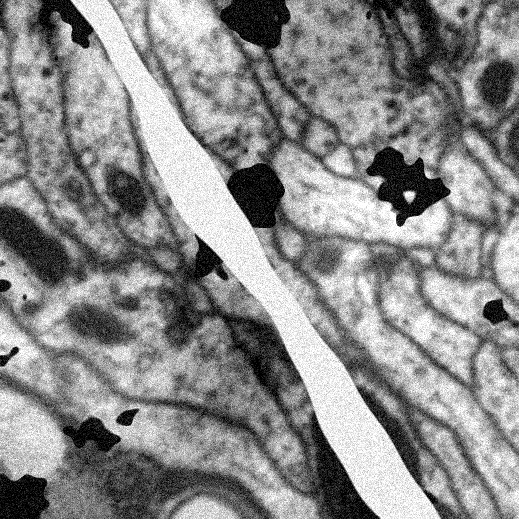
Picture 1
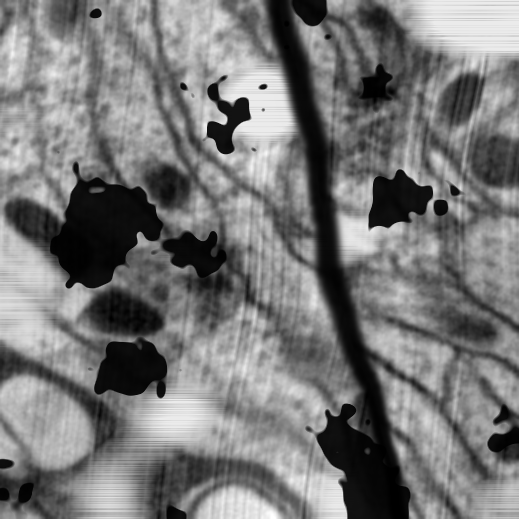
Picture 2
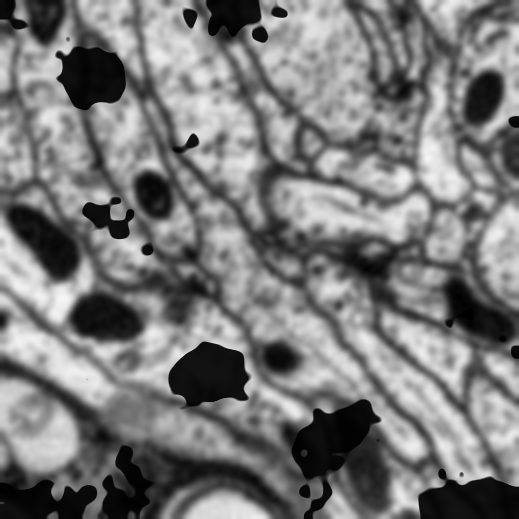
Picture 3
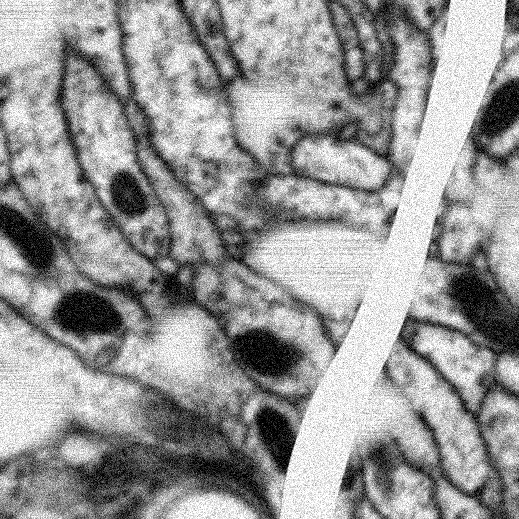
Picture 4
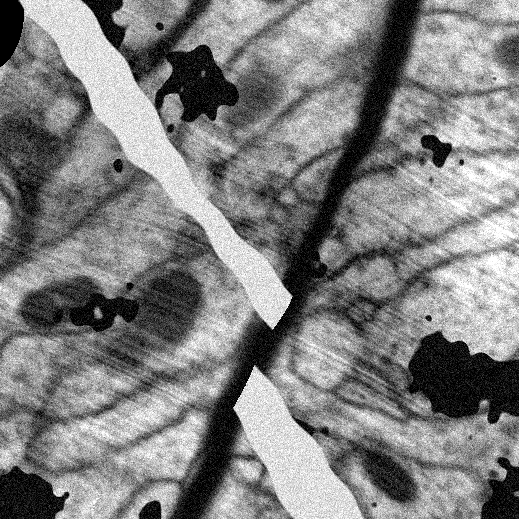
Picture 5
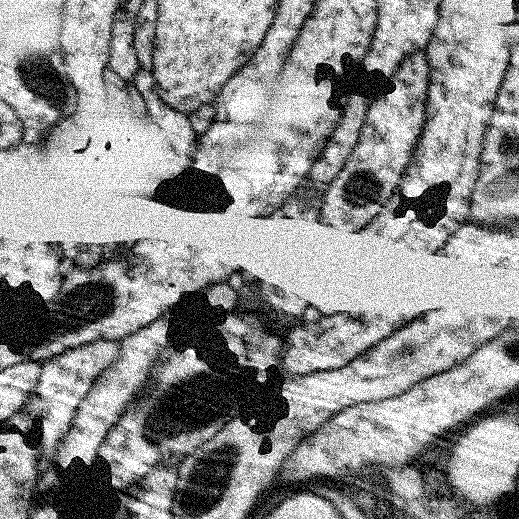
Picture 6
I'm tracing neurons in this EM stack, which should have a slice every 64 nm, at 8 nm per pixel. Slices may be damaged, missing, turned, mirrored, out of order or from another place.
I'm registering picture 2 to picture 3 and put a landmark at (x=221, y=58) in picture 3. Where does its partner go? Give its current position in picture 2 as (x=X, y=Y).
(x=249, y=51)

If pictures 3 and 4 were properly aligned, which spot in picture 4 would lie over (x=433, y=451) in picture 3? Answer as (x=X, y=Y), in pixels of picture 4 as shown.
(x=442, y=453)

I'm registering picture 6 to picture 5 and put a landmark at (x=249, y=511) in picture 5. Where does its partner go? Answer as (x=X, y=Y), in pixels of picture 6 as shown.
(x=17, y=162)

